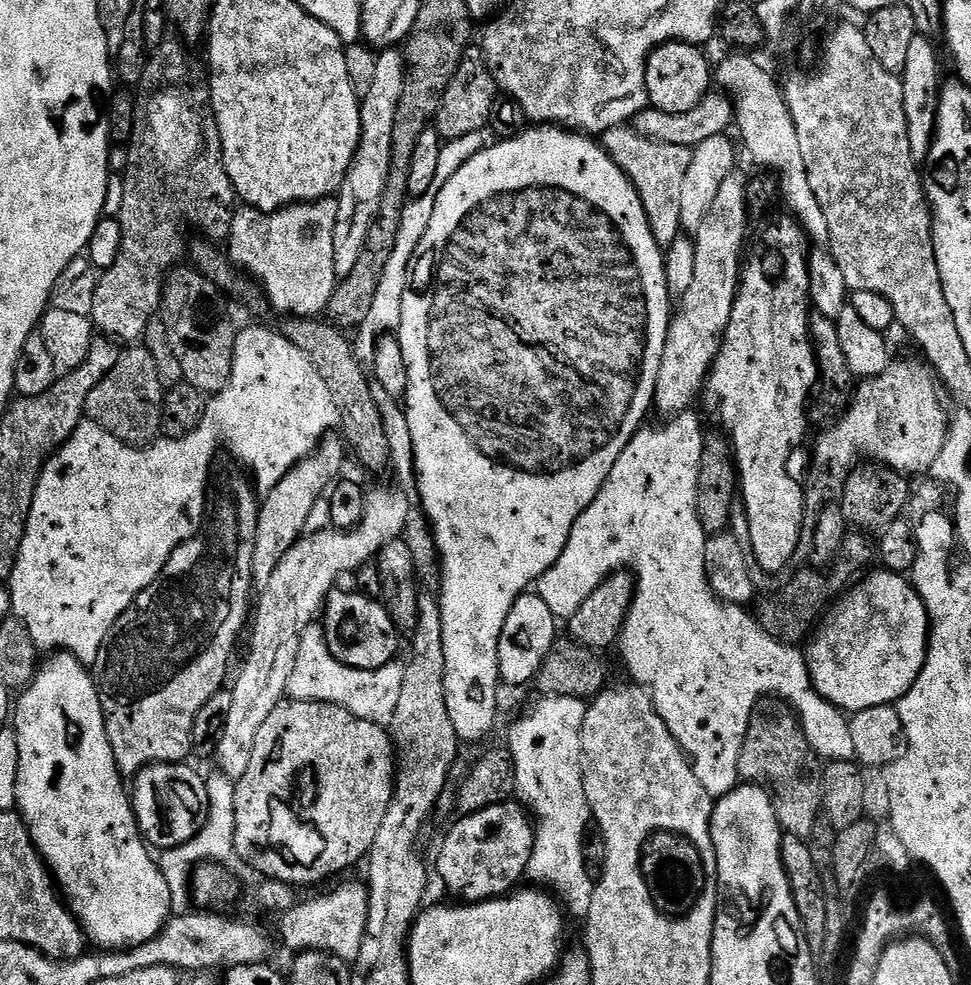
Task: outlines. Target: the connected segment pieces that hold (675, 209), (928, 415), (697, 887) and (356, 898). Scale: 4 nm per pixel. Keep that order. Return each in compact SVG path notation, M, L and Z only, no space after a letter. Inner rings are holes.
M628 126L611 128L609 132L603 133L602 147L638 190L656 241L662 246L671 245L682 232L680 225L682 184L686 180L688 167L691 166L693 149L647 140L645 136L640 136Z
M916 360L889 363L884 371L861 379L855 385L854 395L846 411L835 424L825 427L814 440L820 446L820 456L836 456L836 468L831 468L832 472L851 472L859 465L856 463L860 459L881 460L884 463L881 465L885 469L901 474L909 474L908 472L924 474L929 471L944 444L950 415L948 416L943 402L940 401L941 389L938 387L938 380L932 368L927 363L921 363Z
M657 832L656 835L648 837L640 857L640 870L644 873L644 881L648 884L648 895L651 896L656 909L673 918L687 916L704 895L706 891L704 883L707 882L708 876L710 880L709 869L707 872L704 864L706 864L705 856L694 846L694 842L690 842L685 836L679 836L676 832Z
M363 883L344 884L334 892L318 897L317 900L308 900L305 904L303 902L293 904L283 913L282 920L284 920L284 944L288 948L293 948L293 953L326 952L345 962L355 961L362 950L368 921L368 889Z

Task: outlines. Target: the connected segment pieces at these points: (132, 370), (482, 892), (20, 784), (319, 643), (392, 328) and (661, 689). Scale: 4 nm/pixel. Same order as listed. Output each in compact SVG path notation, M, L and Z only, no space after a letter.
M144 346L129 348L132 349L125 351L106 378L90 391L86 416L125 446L148 446L161 435L160 427L164 424L166 413L166 391L159 381L155 360L147 349Z
M507 802L504 804L490 805L477 812L469 812L459 817L461 820L449 830L440 844L440 853L436 856L434 872L444 879L444 884L457 897L460 902L479 902L494 900L507 896L517 887L521 879L525 879L528 863L534 850L536 830L531 815L519 803Z
M56 654L39 665L38 671L31 677L32 685L20 696L20 701L14 704L14 731L18 742L18 772L16 774L16 803L18 811L24 817L24 822L32 833L32 842L36 845L41 856L44 857L63 899L73 916L80 922L85 937L97 944L100 950L131 950L140 944L145 944L154 939L164 928L170 919L173 911L172 888L166 877L160 873L158 865L152 861L153 853L149 845L145 843L141 836L140 828L136 823L136 815L132 811L132 801L129 789L124 789L122 773L116 766L116 759L112 753L112 747L108 741L108 722L106 719L106 705L102 699L101 689L92 681L92 676L87 667L81 664L75 656L71 654Z
M316 622L304 632L286 694L292 700L338 705L358 718L386 726L391 723L393 714L396 713L404 681L404 669L405 665L398 660L372 671L347 667L344 663L338 662L329 651L323 625Z
M437 167L429 192L417 195L414 199L411 199L410 201L412 202L403 208L400 218L397 217L395 225L396 241L393 245L393 252L388 260L388 264L385 266L385 279L383 278L379 282L377 292L374 296L374 302L372 302L372 310L370 310L366 320L358 327L356 332L358 336L354 338L353 350L355 358L361 365L370 366L375 358L376 343L380 337L385 334L395 333L398 327L400 327L402 302L405 291L400 288L399 290L388 290L388 280L392 277L402 278L407 272L410 272L411 264L417 255L418 249L423 245L425 230L427 230L430 224L430 218L433 214L434 197L438 195L444 185L445 182L440 180L440 168Z
M685 410L667 422L669 424L661 428L641 427L634 434L618 462L614 462L592 505L582 512L571 528L570 538L558 562L537 581L536 592L556 619L569 620L606 577L623 570L634 573L632 604L624 627L620 629L618 649L624 655L629 674L636 679L633 681L648 689L656 713L664 719L670 734L684 749L684 755L696 769L700 785L709 796L719 798L737 787L740 780L738 758L748 734L748 724L757 711L756 703L763 696L781 696L796 707L795 715L813 753L824 748L826 701L812 685L805 653L799 647L775 640L761 628L755 615L744 620L745 609L740 606L724 606L720 621L711 620L704 613L708 604L704 595L710 592L704 552L710 536L696 513L696 499L706 439L700 429L700 420L692 410Z

